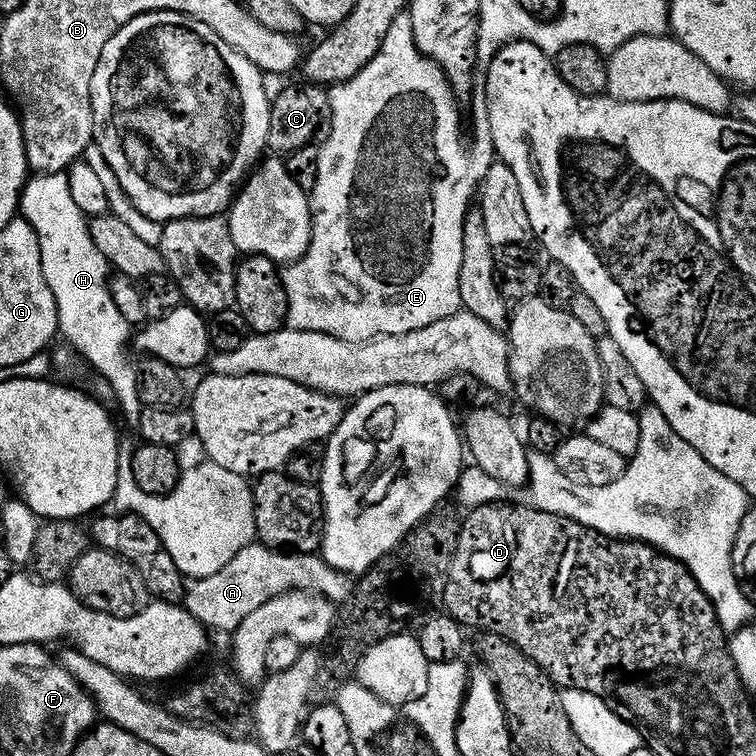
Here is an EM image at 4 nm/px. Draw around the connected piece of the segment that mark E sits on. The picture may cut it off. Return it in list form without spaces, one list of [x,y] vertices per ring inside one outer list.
[[[401,14],[394,18],[394,22],[390,22],[390,30],[386,30],[386,38],[382,38],[382,46],[374,54],[374,58],[370,58],[370,62],[366,62],[366,66],[362,66],[362,70],[358,70],[358,74],[354,74],[352,80],[341,80],[340,83],[331,85],[328,97],[332,125],[319,145],[318,178],[310,189],[312,237],[304,253],[297,260],[291,261],[282,272],[284,289],[288,295],[287,323],[293,328],[325,332],[343,340],[369,340],[371,336],[406,334],[410,330],[424,328],[430,322],[438,322],[450,314],[461,311],[458,266],[462,266],[462,226],[473,203],[480,179],[494,163],[487,107],[480,106],[473,114],[472,145],[464,148],[464,140],[460,137],[460,116],[456,113],[458,97],[452,91],[452,85],[444,77],[442,69],[418,50],[412,33],[412,23],[406,14]]]

